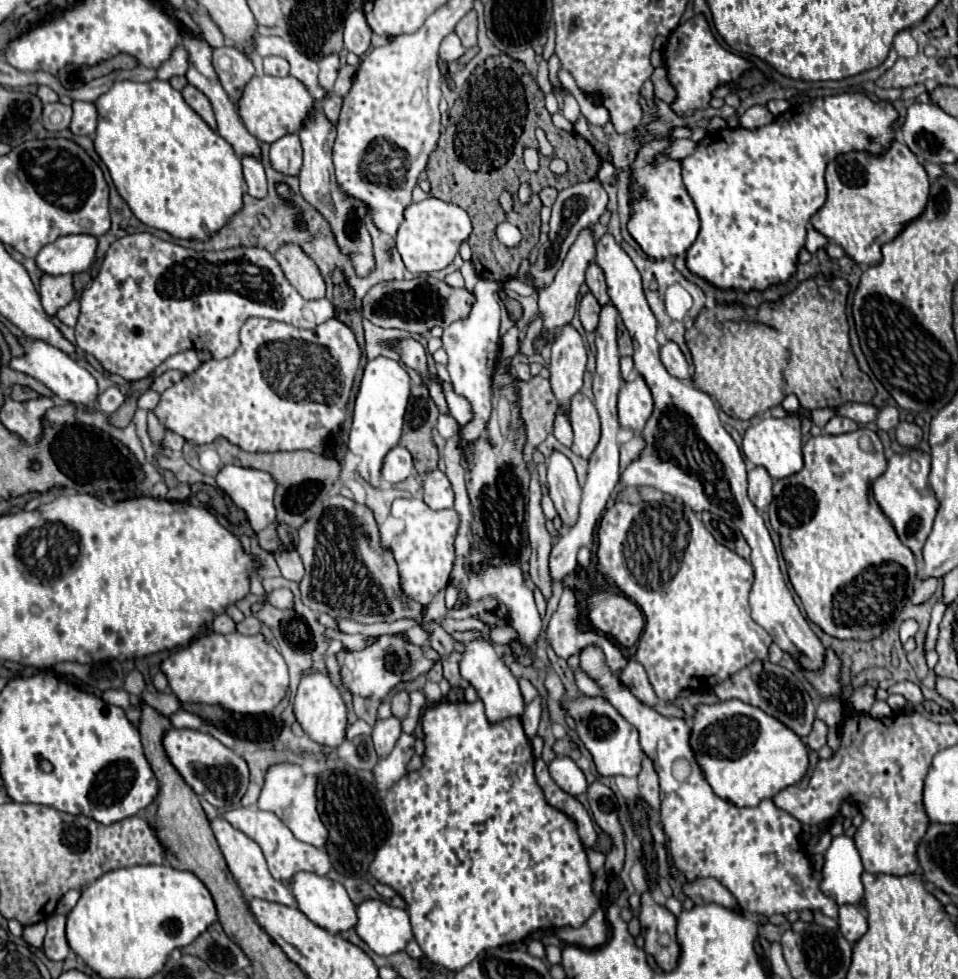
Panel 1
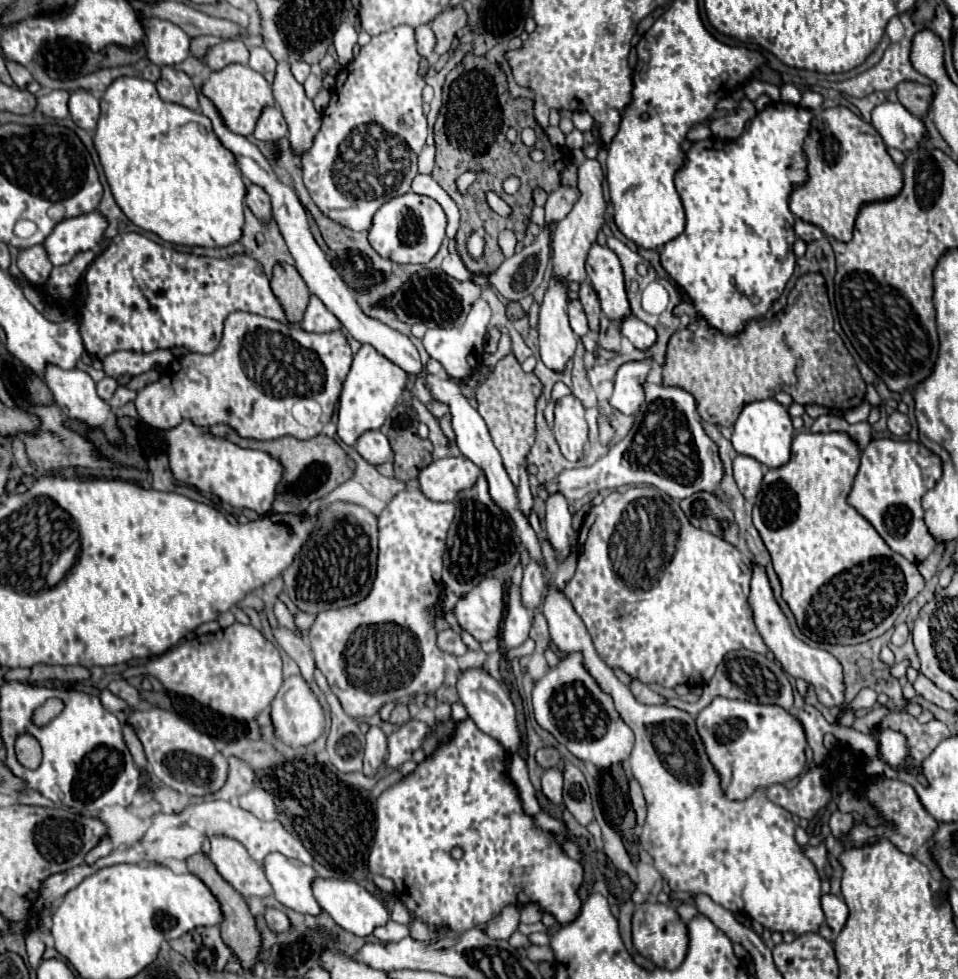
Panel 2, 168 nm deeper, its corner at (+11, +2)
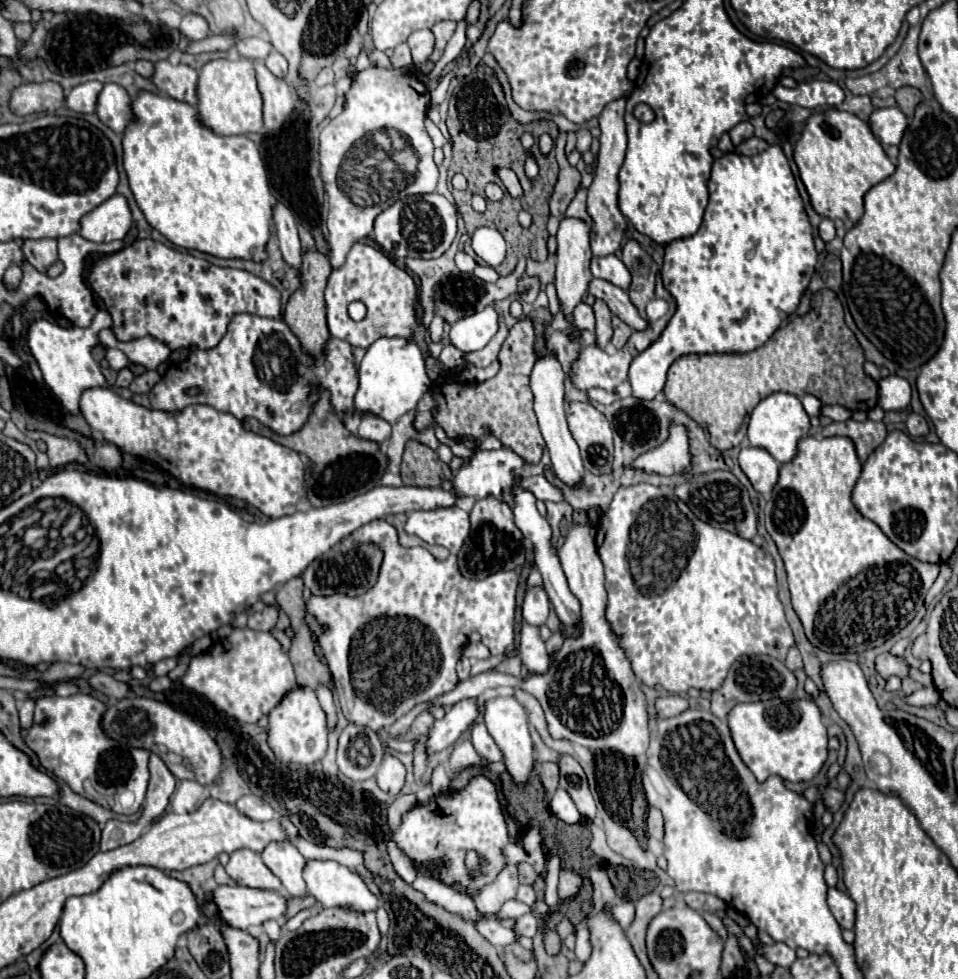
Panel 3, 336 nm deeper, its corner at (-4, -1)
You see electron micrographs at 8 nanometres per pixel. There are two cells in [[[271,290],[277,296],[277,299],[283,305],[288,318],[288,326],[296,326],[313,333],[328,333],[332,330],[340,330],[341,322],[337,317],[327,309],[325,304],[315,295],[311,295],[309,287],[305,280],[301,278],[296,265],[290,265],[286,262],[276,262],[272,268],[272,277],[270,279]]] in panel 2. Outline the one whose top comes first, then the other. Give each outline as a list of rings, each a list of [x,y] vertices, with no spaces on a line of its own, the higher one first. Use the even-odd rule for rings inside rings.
[[[276,262],[272,268],[270,286],[285,309],[288,326],[298,325],[309,303],[311,292],[296,265]]]
[[[311,295],[298,327],[306,332],[328,333],[332,330],[340,330],[342,325],[317,296]]]

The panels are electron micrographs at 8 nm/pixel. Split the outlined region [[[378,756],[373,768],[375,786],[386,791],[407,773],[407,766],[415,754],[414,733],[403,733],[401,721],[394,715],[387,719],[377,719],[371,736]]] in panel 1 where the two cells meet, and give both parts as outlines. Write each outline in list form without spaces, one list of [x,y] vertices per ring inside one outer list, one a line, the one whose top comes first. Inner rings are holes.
[[[394,715],[387,719],[377,719],[371,738],[378,759],[389,756],[402,733],[401,721]]]
[[[402,733],[389,756],[378,759],[372,773],[375,786],[381,791],[386,791],[406,775],[406,767],[415,754],[415,739],[414,733]]]

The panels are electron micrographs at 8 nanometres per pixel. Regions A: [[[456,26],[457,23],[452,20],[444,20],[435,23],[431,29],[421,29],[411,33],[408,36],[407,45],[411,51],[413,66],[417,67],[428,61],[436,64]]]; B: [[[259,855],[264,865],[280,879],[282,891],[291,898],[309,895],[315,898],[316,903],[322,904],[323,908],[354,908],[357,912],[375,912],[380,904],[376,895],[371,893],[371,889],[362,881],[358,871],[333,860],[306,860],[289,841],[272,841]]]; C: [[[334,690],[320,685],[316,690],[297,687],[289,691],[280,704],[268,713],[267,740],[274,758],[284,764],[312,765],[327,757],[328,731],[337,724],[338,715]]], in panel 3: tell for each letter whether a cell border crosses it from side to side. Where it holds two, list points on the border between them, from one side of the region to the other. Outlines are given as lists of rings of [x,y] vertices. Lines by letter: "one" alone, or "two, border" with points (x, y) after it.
A: two, border (431, 29), (434, 42), (428, 57), (429, 60)
B: two, border (307, 860), (303, 865), (302, 878), (308, 894)
C: two, border (315, 690), (316, 698), (325, 715), (325, 722), (329, 729)

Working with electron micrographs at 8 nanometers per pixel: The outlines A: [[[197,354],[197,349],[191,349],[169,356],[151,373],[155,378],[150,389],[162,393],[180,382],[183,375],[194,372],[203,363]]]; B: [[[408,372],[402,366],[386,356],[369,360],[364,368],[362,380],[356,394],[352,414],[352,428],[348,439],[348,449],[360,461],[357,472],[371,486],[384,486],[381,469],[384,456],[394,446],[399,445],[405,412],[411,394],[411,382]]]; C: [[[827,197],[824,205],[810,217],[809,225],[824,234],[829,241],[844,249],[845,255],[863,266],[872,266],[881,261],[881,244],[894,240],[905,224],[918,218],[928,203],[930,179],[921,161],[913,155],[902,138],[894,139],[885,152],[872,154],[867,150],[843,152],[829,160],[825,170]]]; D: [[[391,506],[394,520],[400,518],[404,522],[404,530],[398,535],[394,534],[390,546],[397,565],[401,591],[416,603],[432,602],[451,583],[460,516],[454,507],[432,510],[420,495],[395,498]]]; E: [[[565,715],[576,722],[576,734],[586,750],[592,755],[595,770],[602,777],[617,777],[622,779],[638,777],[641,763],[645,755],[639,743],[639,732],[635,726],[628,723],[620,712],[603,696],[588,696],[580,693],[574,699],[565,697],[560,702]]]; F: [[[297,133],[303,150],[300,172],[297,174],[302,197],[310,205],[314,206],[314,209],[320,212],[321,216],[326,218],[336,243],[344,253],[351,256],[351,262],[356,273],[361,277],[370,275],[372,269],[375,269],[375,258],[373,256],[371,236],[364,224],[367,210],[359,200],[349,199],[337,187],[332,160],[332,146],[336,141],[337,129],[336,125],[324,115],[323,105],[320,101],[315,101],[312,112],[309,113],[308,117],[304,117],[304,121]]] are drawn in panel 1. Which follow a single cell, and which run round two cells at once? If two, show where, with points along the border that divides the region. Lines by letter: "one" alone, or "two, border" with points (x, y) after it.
A: two, border (183, 374), (177, 369), (168, 369), (155, 377)
B: one
C: one
D: one
E: one
F: one

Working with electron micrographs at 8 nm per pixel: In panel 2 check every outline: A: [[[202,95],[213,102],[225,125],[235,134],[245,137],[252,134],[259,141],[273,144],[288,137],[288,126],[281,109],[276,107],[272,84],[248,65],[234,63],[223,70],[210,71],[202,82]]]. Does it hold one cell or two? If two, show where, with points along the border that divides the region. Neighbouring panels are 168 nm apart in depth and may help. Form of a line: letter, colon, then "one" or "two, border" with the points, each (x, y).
A: two, border (275, 107), (267, 106), (260, 113), (253, 127), (253, 134)

